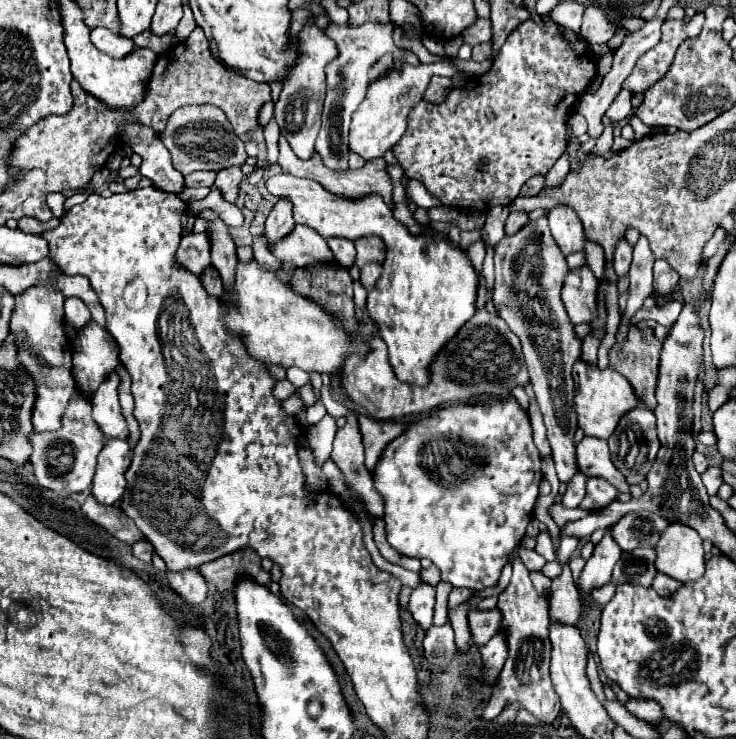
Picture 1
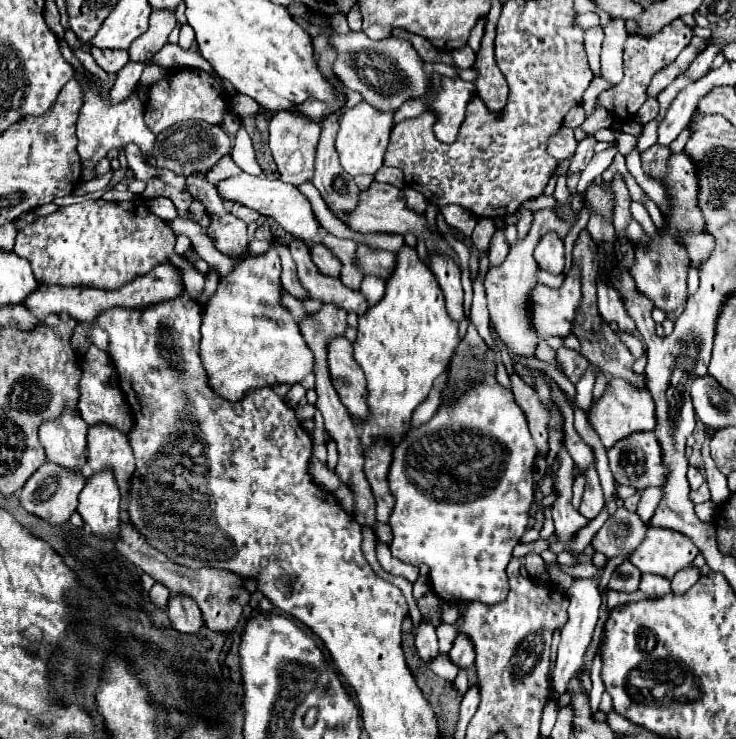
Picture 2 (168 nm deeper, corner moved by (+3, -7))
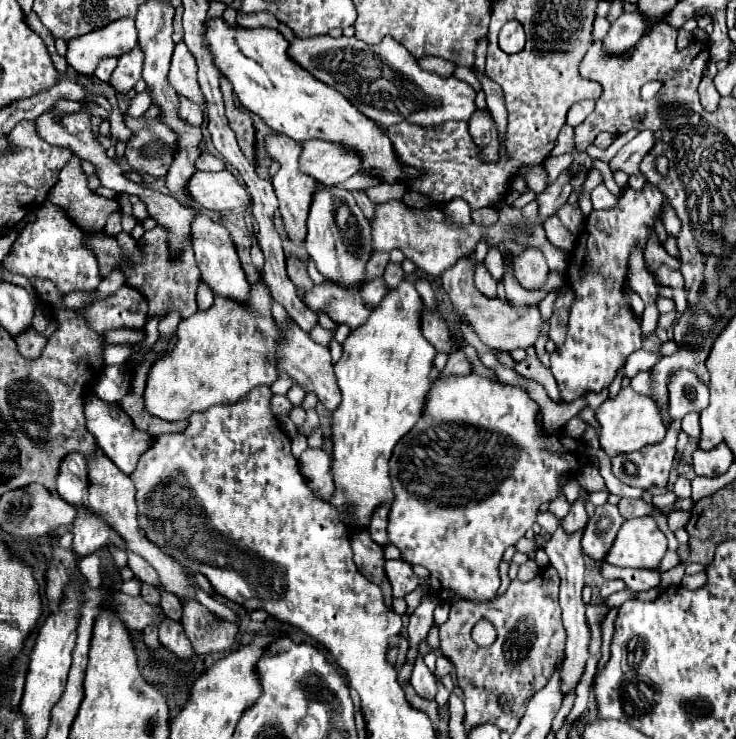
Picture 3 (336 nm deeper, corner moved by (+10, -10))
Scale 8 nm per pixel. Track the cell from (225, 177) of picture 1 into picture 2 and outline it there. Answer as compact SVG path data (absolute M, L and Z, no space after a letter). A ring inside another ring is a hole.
M224 156L222 160L218 160L208 172L206 172L206 176L208 176L208 180L212 182L212 184L218 184L220 180L224 180L224 178L228 178L228 176L236 176L236 174L240 174L242 170L234 164L234 160L232 160L232 156Z

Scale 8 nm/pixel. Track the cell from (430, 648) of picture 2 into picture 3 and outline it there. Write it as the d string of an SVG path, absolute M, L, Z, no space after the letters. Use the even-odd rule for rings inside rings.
M417 653L417 659L415 659L415 665L413 665L411 685L413 685L413 689L415 689L421 697L425 697L425 699L433 699L435 693L437 693L437 689L435 689L435 677L433 677L433 673L429 671L429 667L425 665L421 653Z

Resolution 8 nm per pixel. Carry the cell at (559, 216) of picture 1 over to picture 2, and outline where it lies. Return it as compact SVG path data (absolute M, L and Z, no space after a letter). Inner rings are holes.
M554 232L544 234L534 250L534 260L542 270L560 274L564 268L564 242Z

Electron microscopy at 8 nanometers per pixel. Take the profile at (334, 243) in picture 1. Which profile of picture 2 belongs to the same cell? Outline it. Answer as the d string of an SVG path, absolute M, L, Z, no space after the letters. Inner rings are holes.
M322 244L312 246L312 248L310 248L310 256L312 256L312 262L316 264L316 268L318 268L320 274L332 276L332 278L336 278L336 276L340 274L340 268L342 268L340 260L334 258L332 252L330 252L328 248L324 248Z

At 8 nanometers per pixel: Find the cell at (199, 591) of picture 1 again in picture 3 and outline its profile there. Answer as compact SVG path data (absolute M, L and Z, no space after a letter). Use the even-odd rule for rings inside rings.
M163 619L163 623L159 625L159 641L181 659L193 655L193 645L189 643L189 637L185 635L183 625L179 621Z

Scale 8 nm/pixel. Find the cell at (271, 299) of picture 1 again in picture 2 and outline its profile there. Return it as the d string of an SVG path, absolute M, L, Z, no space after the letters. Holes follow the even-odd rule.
M270 248L266 256L248 256L234 266L234 270L220 280L216 294L210 298L202 312L202 328L200 328L200 360L204 372L208 376L208 386L222 396L224 400L238 402L248 392L274 386L274 384L296 384L314 368L314 358L304 338L300 336L298 324L292 320L292 314L280 302L282 286L280 286L280 258L276 256L276 248ZM256 298L262 298L266 304L256 304Z

